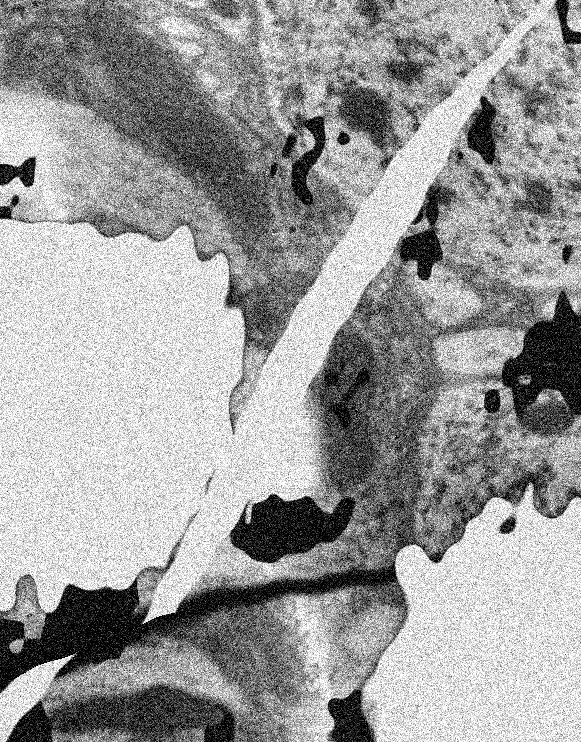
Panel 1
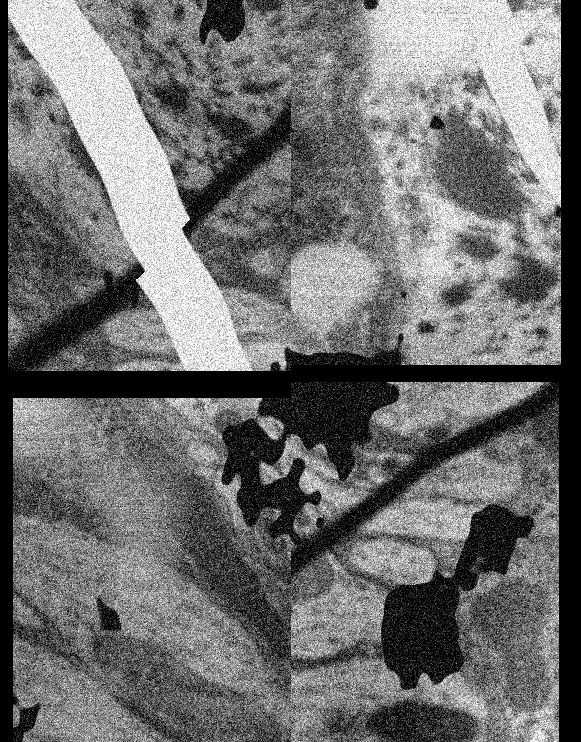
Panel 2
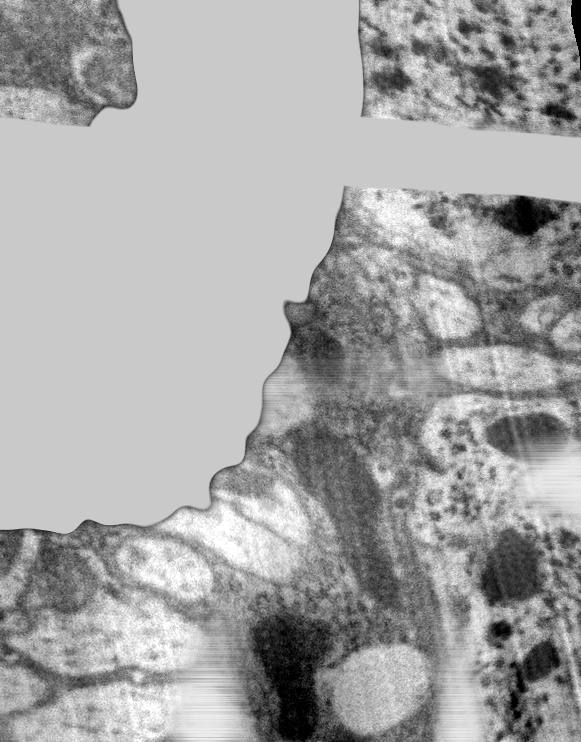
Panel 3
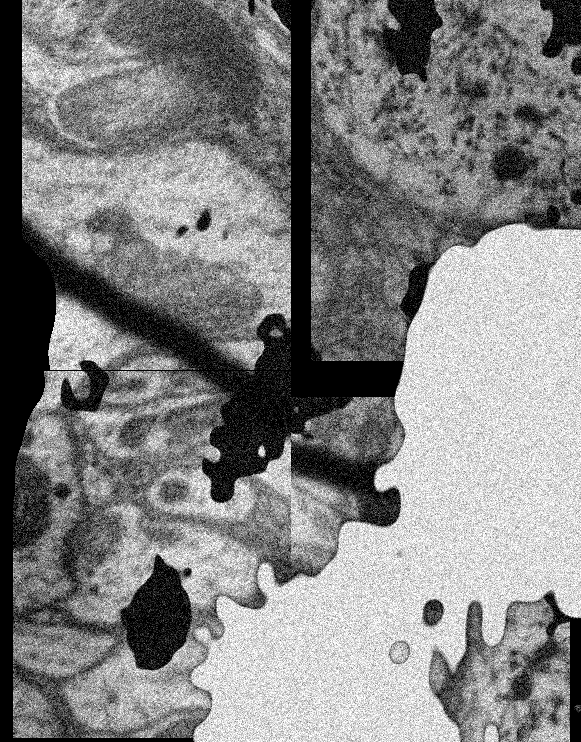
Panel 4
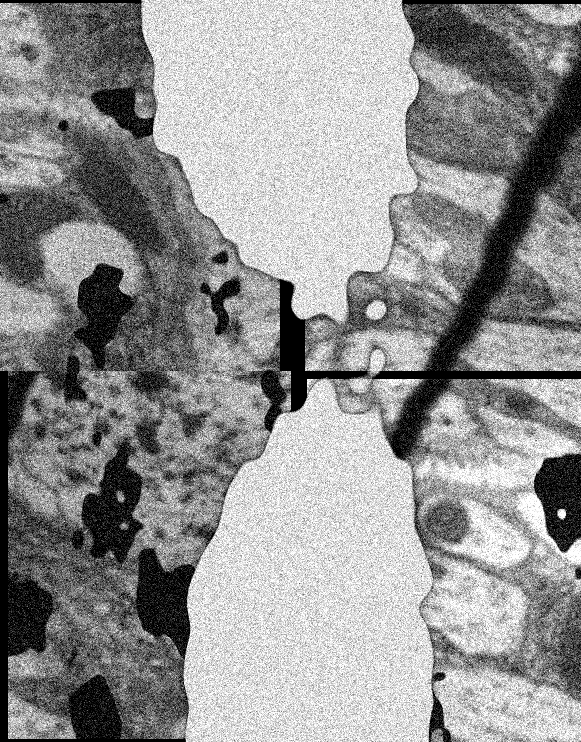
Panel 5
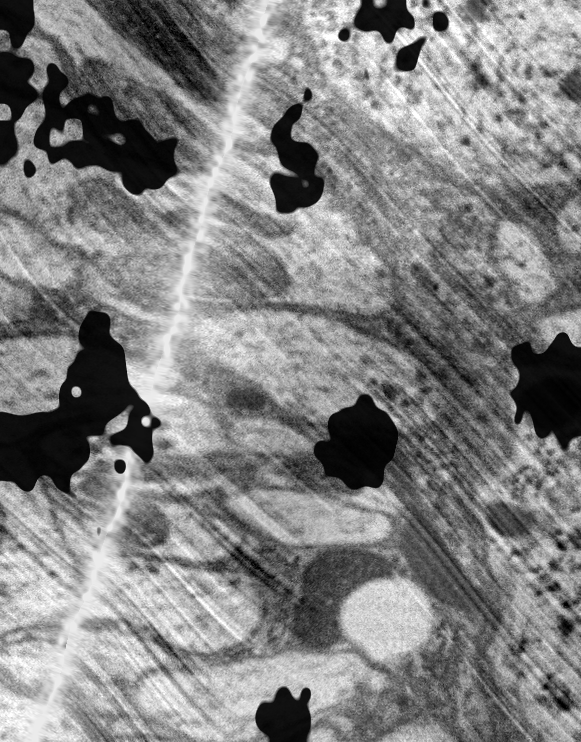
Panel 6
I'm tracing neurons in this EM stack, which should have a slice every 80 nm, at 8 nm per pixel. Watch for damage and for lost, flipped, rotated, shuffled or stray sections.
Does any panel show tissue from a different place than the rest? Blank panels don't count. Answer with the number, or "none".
none

